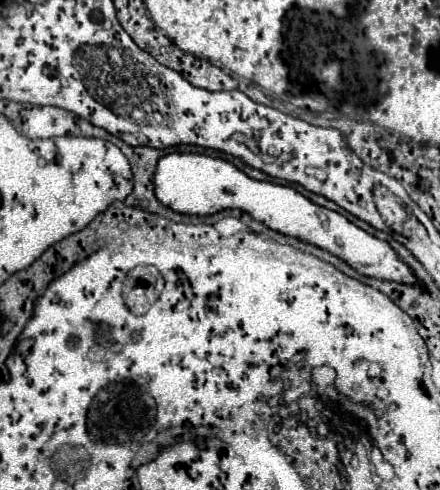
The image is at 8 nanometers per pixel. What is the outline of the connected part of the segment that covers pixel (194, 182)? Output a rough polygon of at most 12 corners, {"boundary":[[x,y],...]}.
{"boundary":[[164,155],[154,193],[176,213],[246,211],[362,275],[418,285],[386,241],[226,159]]}

